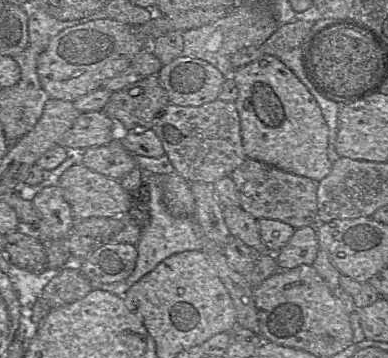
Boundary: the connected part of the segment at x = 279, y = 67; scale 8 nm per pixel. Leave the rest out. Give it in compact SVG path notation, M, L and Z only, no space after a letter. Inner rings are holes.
M268 55L236 69L230 78L238 88L234 103L247 158L316 182L324 179L333 165L329 157L329 128L314 96L298 77L276 56Z

